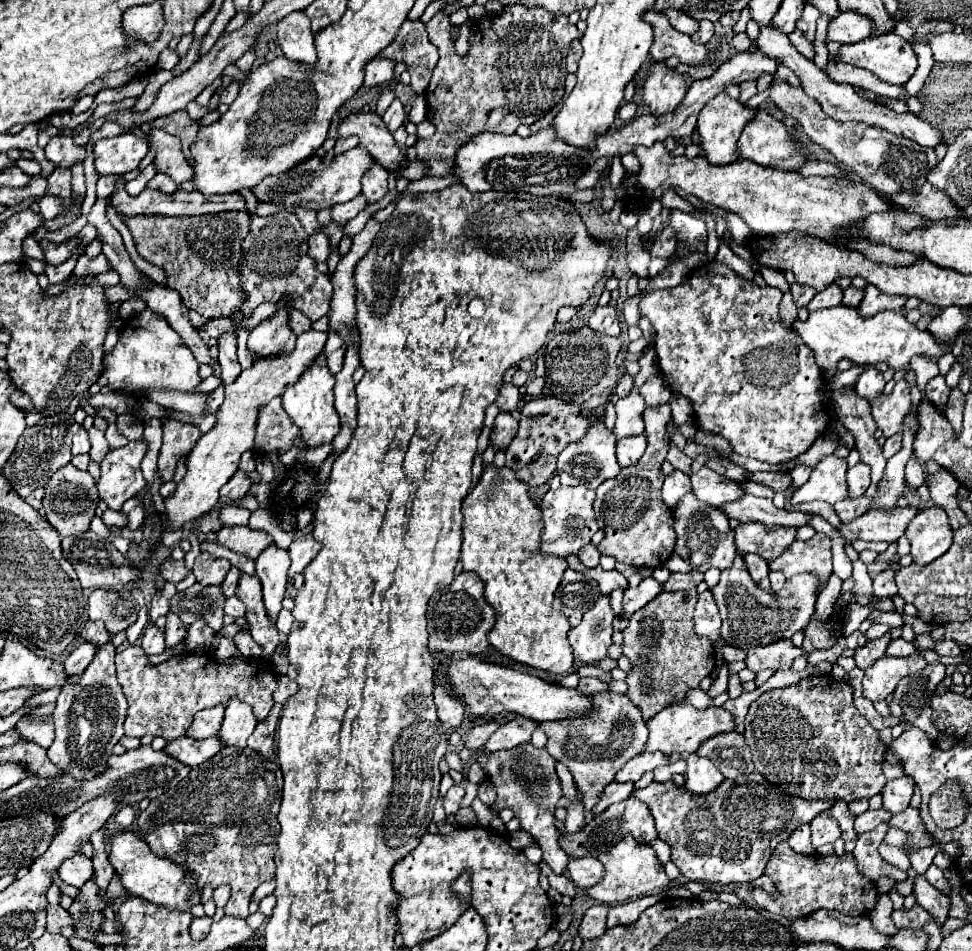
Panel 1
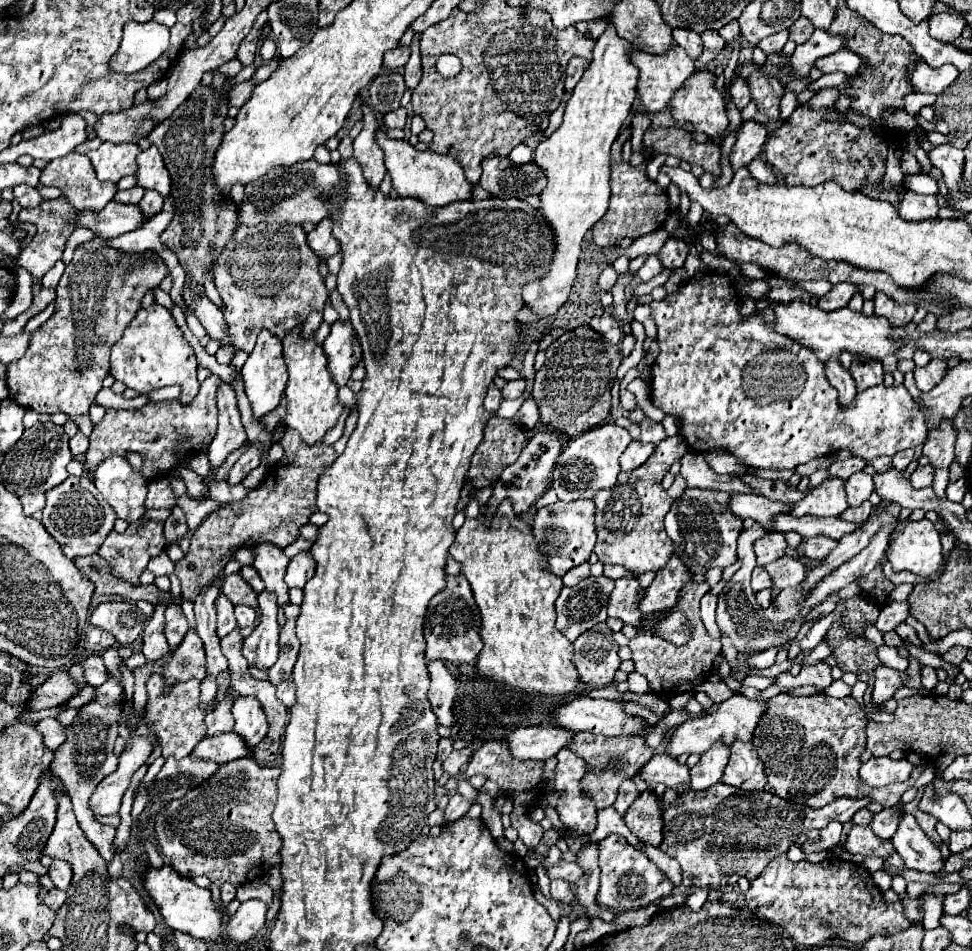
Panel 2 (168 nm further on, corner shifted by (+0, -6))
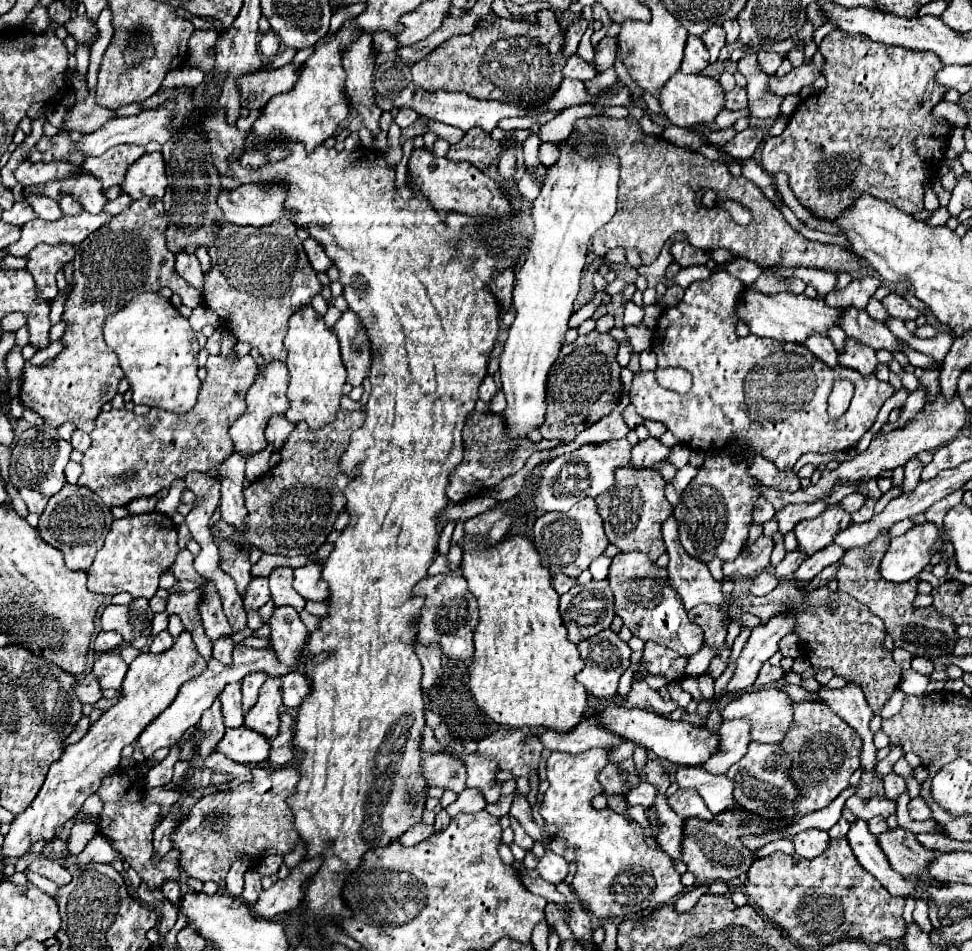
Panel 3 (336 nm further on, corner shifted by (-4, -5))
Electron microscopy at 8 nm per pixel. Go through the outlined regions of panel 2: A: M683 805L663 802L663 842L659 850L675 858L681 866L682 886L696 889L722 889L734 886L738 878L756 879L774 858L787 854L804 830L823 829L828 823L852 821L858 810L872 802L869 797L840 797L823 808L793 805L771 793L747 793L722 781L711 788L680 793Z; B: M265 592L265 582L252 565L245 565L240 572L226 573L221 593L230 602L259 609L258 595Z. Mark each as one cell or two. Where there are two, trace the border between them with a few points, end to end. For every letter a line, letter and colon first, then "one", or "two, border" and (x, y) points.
A: one
B: two, border (239, 572), (241, 577), (258, 594)

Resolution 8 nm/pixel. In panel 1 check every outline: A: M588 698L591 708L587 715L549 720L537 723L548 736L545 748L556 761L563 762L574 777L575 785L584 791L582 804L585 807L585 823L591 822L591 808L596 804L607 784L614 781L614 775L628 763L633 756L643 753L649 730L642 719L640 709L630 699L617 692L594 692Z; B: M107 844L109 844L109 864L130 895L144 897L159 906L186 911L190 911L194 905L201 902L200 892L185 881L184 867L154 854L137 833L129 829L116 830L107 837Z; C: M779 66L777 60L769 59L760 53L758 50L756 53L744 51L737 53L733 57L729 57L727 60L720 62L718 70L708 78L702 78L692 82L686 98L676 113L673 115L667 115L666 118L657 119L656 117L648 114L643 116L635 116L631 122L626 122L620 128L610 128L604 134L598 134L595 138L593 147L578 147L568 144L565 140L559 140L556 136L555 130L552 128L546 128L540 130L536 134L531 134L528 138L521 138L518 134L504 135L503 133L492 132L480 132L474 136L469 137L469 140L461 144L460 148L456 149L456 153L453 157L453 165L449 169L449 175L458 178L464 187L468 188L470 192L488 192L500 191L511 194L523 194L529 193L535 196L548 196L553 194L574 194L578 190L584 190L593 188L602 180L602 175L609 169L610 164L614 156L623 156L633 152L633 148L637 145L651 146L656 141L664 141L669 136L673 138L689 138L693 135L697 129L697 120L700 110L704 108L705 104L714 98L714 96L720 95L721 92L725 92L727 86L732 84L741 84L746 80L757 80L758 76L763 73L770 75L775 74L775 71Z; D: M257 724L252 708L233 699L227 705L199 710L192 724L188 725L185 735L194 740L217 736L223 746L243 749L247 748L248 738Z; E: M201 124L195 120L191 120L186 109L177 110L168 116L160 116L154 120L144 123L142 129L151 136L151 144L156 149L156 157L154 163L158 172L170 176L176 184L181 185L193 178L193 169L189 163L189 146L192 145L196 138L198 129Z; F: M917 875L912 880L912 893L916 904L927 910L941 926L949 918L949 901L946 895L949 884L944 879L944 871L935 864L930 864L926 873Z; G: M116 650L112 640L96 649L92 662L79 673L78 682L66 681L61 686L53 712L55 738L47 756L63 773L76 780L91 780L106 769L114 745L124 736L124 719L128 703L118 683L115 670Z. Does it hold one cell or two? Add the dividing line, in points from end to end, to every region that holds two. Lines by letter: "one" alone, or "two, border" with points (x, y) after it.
A: one
B: one
C: one
D: two, border (225, 705), (223, 718), (215, 735)
E: two, border (147, 133), (152, 127), (160, 127), (174, 134), (179, 139), (183, 153), (188, 159)
F: two, border (923, 874), (929, 883), (945, 894)
G: one

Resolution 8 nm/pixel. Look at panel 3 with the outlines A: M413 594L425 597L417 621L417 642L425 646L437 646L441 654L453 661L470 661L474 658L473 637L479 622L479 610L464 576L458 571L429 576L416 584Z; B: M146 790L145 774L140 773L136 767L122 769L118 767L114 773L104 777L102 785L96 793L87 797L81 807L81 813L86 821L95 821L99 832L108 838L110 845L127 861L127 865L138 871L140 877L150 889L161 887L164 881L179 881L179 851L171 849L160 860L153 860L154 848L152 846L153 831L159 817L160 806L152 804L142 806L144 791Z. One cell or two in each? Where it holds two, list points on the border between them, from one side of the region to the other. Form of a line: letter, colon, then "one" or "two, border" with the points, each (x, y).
A: one
B: two, border (97, 792), (103, 803), (103, 808), (96, 816), (92, 814), (84, 815)

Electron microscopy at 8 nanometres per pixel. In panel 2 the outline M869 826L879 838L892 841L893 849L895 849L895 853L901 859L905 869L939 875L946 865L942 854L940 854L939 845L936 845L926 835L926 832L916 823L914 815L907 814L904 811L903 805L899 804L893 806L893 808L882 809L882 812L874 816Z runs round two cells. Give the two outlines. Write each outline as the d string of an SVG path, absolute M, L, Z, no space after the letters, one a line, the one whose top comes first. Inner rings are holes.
M901 804L893 806L893 808L882 809L882 812L874 816L869 826L879 838L891 840L895 832L898 831L900 818L903 817L904 812Z
M903 813L898 831L891 841L905 869L939 875L946 865L940 854L939 845L926 835L926 832L916 823L914 815Z

